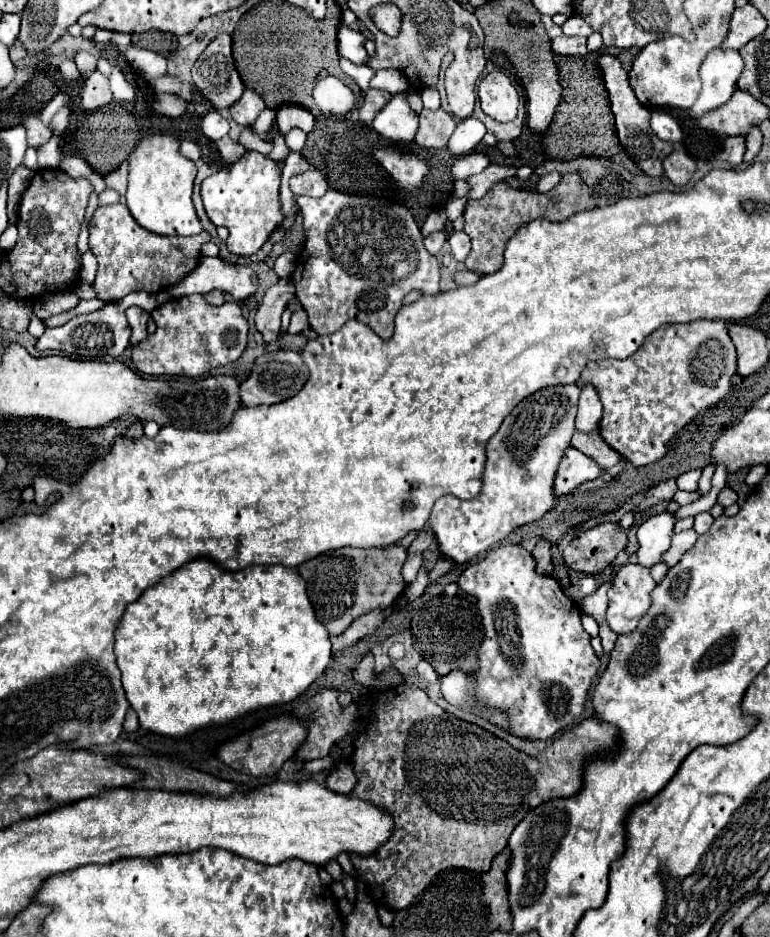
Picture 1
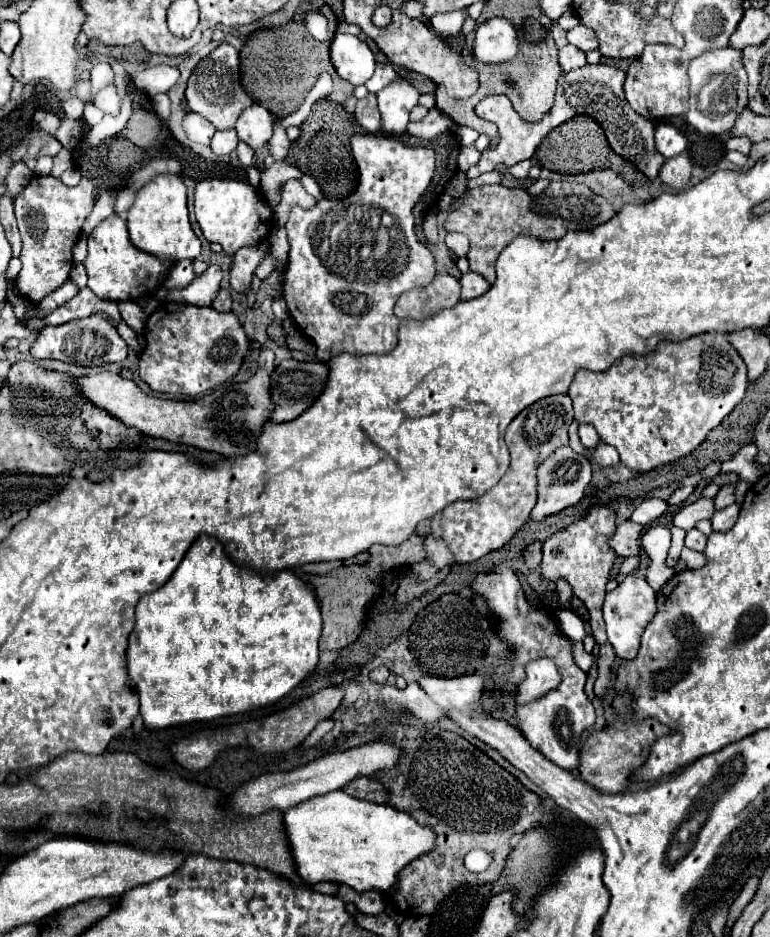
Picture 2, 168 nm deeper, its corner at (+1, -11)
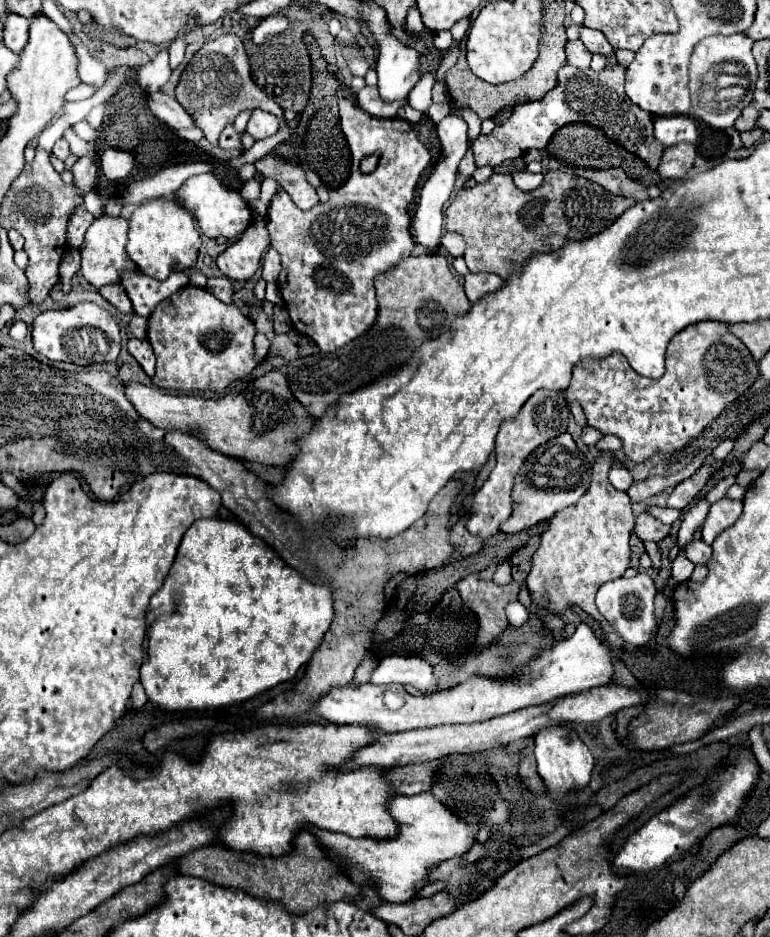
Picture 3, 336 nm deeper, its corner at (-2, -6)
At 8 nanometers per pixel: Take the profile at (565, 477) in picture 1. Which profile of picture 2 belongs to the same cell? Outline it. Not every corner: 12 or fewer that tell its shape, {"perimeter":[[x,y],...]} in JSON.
{"perimeter":[[560,446],[536,470],[530,520],[584,498],[592,466]]}

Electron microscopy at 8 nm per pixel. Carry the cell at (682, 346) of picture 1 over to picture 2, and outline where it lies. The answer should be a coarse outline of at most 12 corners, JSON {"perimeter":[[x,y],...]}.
{"perimeter":[[724,334],[580,370],[574,418],[648,472],[744,398]]}

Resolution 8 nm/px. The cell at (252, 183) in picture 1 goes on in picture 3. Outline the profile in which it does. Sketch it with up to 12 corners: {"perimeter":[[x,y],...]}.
{"perimeter":[[213,173],[175,195],[207,237],[233,239],[253,221],[239,191]]}

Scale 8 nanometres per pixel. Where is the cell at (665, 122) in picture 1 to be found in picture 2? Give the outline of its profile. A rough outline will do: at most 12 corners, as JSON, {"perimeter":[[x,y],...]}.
{"perimeter":[[670,124],[656,126],[656,150],[664,158],[684,152],[688,138]]}

